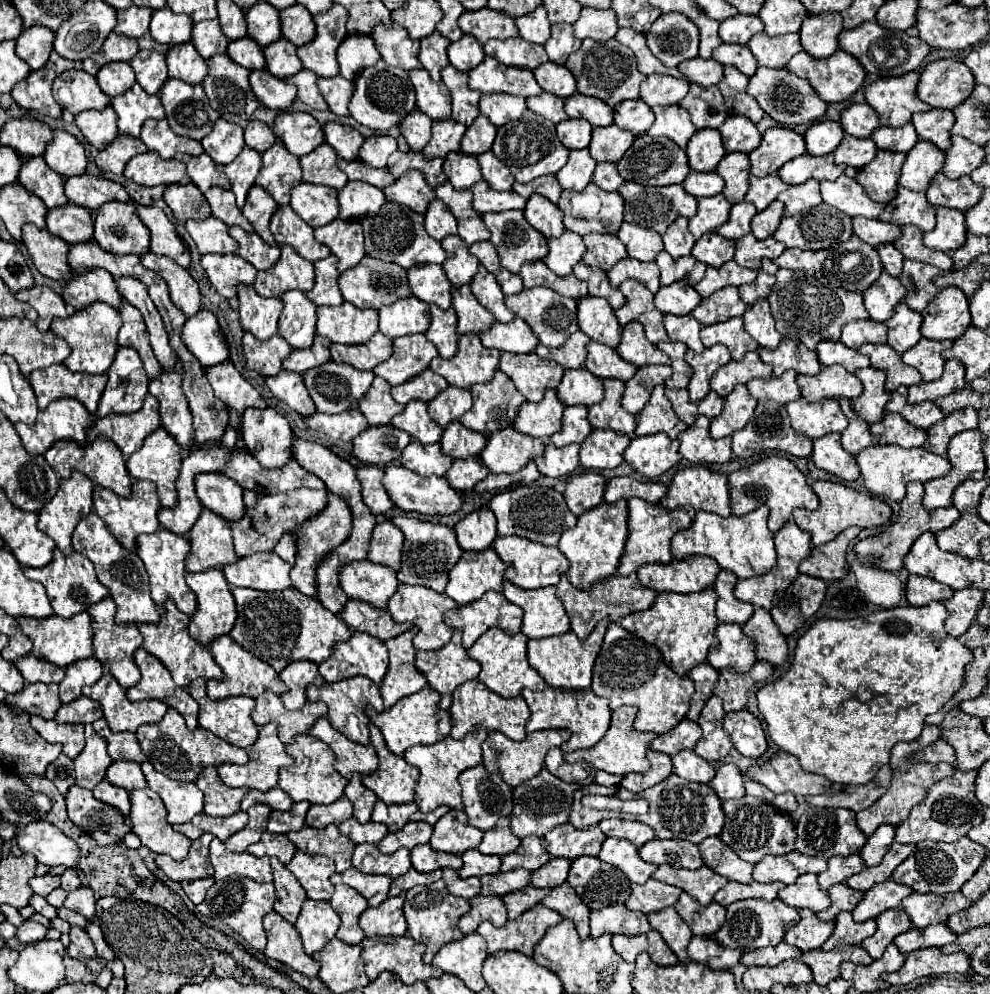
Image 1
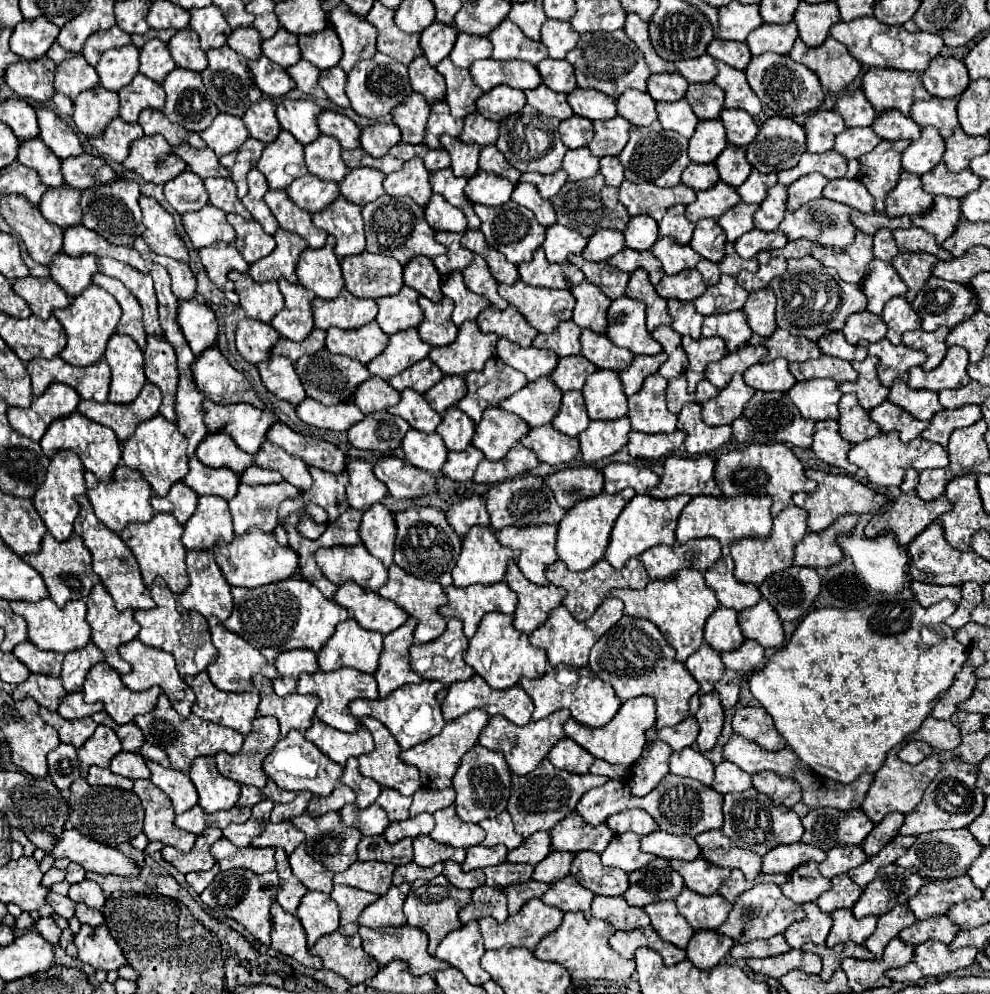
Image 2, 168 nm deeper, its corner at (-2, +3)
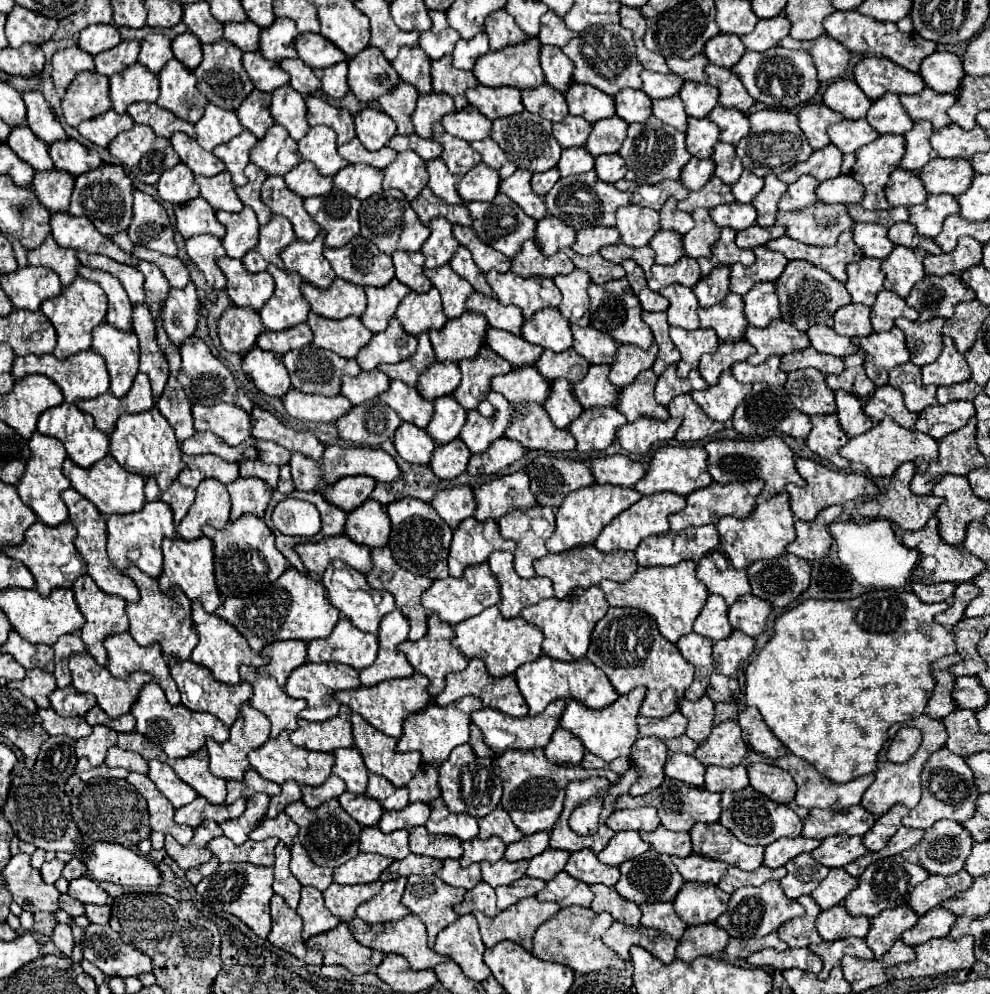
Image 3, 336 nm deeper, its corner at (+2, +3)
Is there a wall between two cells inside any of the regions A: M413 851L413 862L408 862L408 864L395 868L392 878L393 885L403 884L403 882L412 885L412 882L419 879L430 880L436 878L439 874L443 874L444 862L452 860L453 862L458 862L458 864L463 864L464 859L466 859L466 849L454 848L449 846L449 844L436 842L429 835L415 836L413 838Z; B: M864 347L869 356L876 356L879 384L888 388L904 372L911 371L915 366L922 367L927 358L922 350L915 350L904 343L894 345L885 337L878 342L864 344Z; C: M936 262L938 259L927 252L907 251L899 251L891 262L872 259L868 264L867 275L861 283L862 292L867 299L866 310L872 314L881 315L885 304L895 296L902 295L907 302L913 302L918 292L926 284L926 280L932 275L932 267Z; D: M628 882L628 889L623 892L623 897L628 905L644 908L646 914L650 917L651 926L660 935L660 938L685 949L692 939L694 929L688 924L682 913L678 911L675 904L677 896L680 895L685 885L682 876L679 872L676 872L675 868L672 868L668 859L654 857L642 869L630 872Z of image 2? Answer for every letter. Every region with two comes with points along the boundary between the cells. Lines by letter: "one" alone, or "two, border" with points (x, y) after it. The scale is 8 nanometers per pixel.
A: two, border (413, 861), (422, 866), (431, 865), (437, 861), (443, 863)
B: one
C: two, border (891, 262), (892, 267), (904, 284), (904, 296)
D: two, border (674, 901), (672, 899), (655, 901), (648, 903), (644, 908)

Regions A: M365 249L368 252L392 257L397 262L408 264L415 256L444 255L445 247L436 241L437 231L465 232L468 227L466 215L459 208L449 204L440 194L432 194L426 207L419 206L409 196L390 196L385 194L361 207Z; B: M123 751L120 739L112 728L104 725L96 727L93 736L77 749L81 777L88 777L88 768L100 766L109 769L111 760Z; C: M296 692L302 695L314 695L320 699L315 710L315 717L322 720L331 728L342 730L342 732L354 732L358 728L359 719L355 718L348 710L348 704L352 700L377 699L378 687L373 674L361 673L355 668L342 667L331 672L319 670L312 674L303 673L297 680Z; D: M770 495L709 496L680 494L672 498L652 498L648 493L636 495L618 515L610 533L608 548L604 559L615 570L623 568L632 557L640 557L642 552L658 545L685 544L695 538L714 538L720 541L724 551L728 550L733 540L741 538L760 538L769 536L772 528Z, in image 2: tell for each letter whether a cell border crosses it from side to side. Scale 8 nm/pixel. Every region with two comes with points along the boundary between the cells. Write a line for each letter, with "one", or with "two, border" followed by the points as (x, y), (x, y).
A: two, border (424, 207), (423, 217), (436, 231)
B: one
C: one
D: two, border (692, 497), (677, 518), (674, 531), (677, 542)

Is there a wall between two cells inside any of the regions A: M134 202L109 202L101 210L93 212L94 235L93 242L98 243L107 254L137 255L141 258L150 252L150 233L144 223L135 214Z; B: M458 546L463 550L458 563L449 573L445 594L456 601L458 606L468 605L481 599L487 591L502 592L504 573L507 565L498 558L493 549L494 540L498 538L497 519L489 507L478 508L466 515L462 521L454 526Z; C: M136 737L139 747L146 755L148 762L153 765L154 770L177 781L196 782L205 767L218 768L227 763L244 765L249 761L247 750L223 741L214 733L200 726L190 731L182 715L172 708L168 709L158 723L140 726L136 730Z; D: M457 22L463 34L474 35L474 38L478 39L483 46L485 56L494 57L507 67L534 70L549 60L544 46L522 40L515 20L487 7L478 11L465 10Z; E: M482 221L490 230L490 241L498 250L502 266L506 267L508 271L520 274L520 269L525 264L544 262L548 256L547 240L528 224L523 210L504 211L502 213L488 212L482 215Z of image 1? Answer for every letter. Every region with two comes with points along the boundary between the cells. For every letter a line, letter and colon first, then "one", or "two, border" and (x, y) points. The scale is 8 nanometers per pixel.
A: one
B: two, border (492, 548), (477, 551), (463, 551)
C: one
D: two, border (518, 36), (506, 39), (489, 39), (483, 46)
E: one

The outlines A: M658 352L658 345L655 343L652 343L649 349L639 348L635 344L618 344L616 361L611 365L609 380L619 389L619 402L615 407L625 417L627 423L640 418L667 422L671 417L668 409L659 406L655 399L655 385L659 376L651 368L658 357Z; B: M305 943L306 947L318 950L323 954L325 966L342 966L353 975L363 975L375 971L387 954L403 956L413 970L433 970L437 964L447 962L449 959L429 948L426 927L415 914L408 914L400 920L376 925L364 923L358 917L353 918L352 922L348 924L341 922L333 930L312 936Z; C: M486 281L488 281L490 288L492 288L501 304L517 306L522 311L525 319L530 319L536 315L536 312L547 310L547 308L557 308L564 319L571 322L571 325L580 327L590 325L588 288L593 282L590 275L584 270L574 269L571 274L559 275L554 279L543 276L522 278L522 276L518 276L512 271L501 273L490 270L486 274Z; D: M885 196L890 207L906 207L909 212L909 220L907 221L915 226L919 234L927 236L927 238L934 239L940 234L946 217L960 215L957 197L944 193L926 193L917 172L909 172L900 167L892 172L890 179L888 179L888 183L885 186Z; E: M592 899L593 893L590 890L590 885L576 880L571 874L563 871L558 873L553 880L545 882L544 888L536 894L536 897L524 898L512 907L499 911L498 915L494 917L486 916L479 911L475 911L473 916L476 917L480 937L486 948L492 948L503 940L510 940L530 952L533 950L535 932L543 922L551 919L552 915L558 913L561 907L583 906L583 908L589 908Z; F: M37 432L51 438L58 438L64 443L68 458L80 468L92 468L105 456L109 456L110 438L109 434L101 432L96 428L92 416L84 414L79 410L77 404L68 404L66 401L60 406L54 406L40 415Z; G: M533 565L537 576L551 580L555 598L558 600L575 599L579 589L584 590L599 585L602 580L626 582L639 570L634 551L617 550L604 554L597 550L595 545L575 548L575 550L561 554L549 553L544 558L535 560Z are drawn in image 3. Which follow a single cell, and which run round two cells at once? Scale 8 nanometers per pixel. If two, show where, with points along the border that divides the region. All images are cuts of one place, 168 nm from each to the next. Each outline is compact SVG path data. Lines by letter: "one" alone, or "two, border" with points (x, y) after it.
A: two, border (650, 369), (644, 369), (632, 383), (619, 389)
B: two, border (348, 924), (349, 931), (358, 942), (364, 946), (382, 951), (385, 954)
C: two, border (553, 279), (552, 281), (559, 290), (561, 297), (557, 305), (558, 308)
D: two, border (927, 193), (922, 203), (907, 208)
E: two, border (535, 898), (542, 901), (555, 901), (560, 907)
F: one
G: one

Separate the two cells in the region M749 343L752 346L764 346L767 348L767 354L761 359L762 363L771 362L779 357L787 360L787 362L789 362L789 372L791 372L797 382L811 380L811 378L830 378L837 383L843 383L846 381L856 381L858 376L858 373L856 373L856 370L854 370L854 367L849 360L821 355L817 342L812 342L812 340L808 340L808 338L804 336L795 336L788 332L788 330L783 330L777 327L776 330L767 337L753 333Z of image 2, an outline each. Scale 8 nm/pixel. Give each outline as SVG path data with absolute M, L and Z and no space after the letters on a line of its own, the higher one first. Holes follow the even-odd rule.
M778 327L767 337L753 333L749 343L752 346L767 348L767 354L761 359L762 363L771 362L779 357L784 358L787 362L805 362L821 355L817 342L812 342L804 336L795 336L788 330Z
M826 355L805 362L789 362L788 369L797 382L811 378L830 378L837 383L843 383L856 381L858 376L849 360Z

